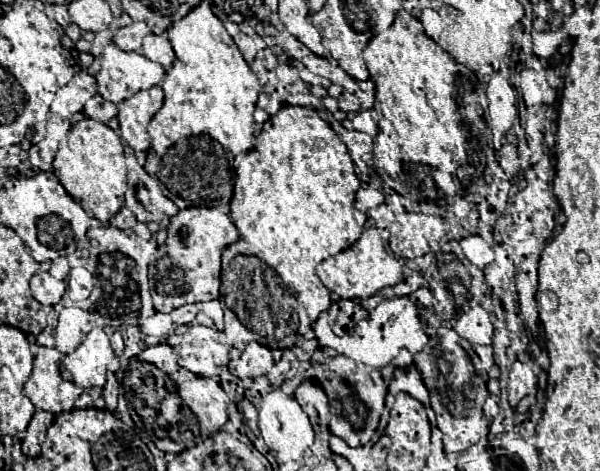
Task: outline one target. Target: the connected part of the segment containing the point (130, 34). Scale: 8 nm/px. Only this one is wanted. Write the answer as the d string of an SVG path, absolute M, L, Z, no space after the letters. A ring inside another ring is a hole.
M134 21L128 27L120 27L116 31L116 39L114 43L118 45L118 49L122 51L142 51L142 39L150 33L150 27L144 21Z

